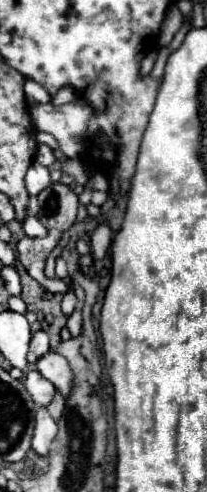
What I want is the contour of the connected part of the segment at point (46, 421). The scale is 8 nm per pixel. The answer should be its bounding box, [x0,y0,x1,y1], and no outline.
[33,408,57,456]

